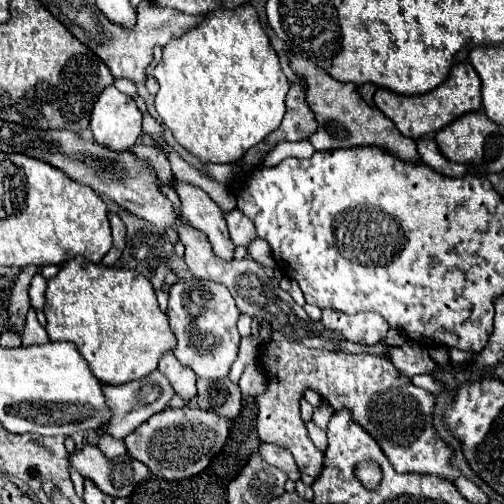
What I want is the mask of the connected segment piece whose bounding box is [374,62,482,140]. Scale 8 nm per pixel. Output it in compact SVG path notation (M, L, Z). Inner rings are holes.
M460 62L450 70L450 76L446 78L446 82L440 84L438 88L434 88L432 92L426 92L426 94L420 94L420 96L402 96L402 94L396 94L392 90L378 88L376 94L374 94L374 102L384 112L384 116L390 118L394 122L394 126L404 136L418 140L424 134L438 132L440 128L448 126L456 118L460 118L462 114L480 110L482 108L480 78L478 78L478 74L476 74L476 70L472 68L470 62Z

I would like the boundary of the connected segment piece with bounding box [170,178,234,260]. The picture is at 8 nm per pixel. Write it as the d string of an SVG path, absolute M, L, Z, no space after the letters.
M172 178L170 186L180 198L182 218L190 226L198 228L200 232L204 232L208 236L216 256L220 256L222 260L232 260L234 244L228 236L226 220L224 220L222 210L218 208L218 204L202 188L194 186L194 184Z

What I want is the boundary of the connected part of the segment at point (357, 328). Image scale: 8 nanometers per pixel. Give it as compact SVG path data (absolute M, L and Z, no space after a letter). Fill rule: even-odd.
M324 308L322 322L326 328L340 332L346 340L356 344L378 344L386 338L388 324L382 316L374 312L360 312L360 314L344 314L340 310Z

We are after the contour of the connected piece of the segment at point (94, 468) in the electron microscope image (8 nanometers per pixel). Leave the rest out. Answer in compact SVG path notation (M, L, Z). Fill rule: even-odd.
M84 446L68 456L70 468L78 470L82 478L92 480L98 490L112 498L128 498L130 492L144 478L150 476L148 468L132 456L106 460L96 446Z

